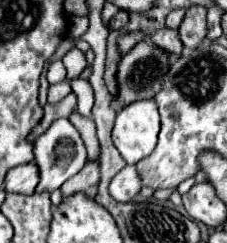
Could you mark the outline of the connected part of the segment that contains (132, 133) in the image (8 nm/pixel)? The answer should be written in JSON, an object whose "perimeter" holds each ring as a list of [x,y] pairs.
{"perimeter":[[[138,100],[122,108],[112,128],[112,140],[128,164],[138,164],[156,148],[160,116],[154,100]]]}

